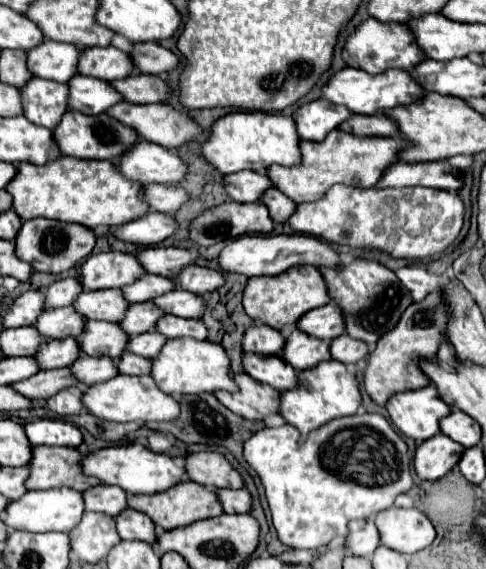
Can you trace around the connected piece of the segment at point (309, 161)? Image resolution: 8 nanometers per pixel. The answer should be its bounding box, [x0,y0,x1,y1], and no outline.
[266,129,404,203]

